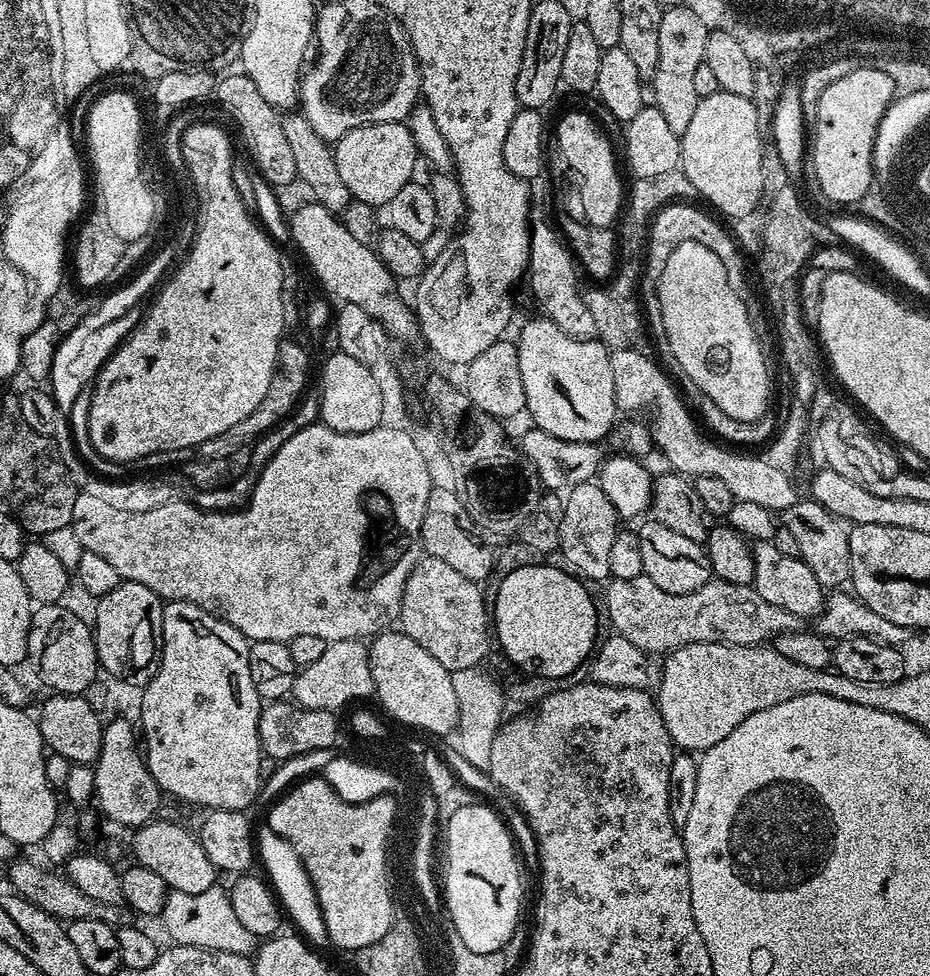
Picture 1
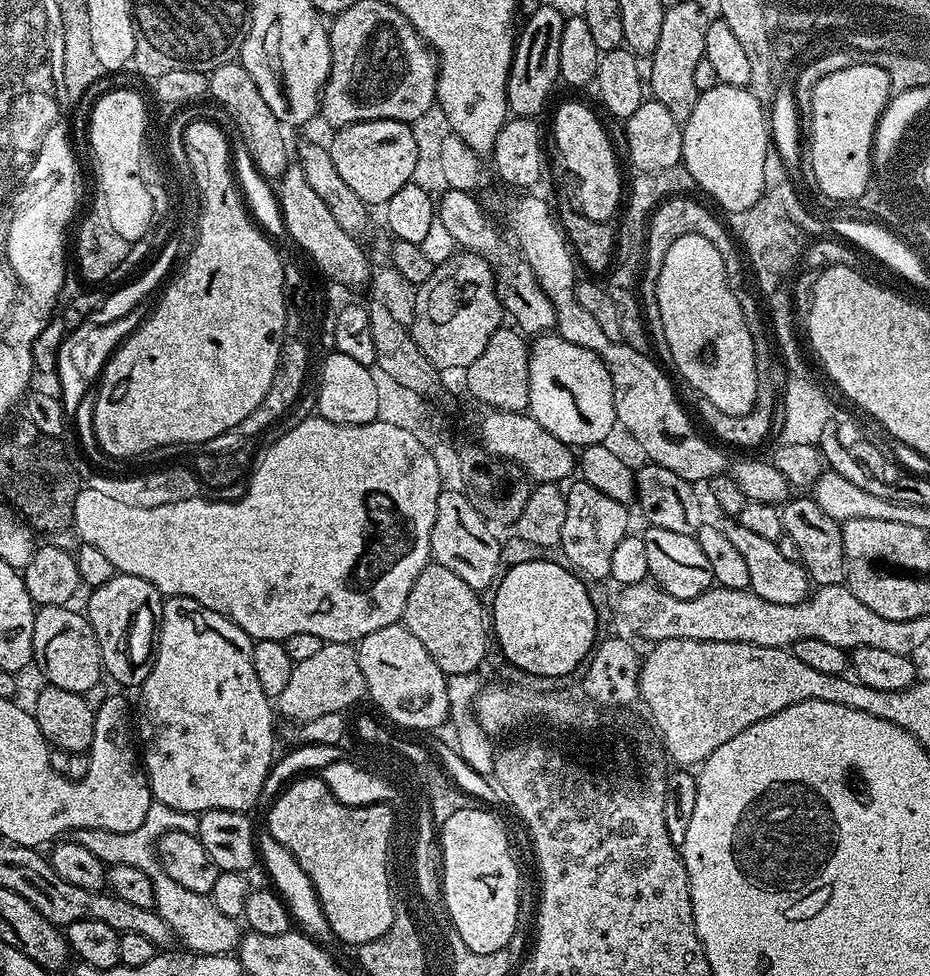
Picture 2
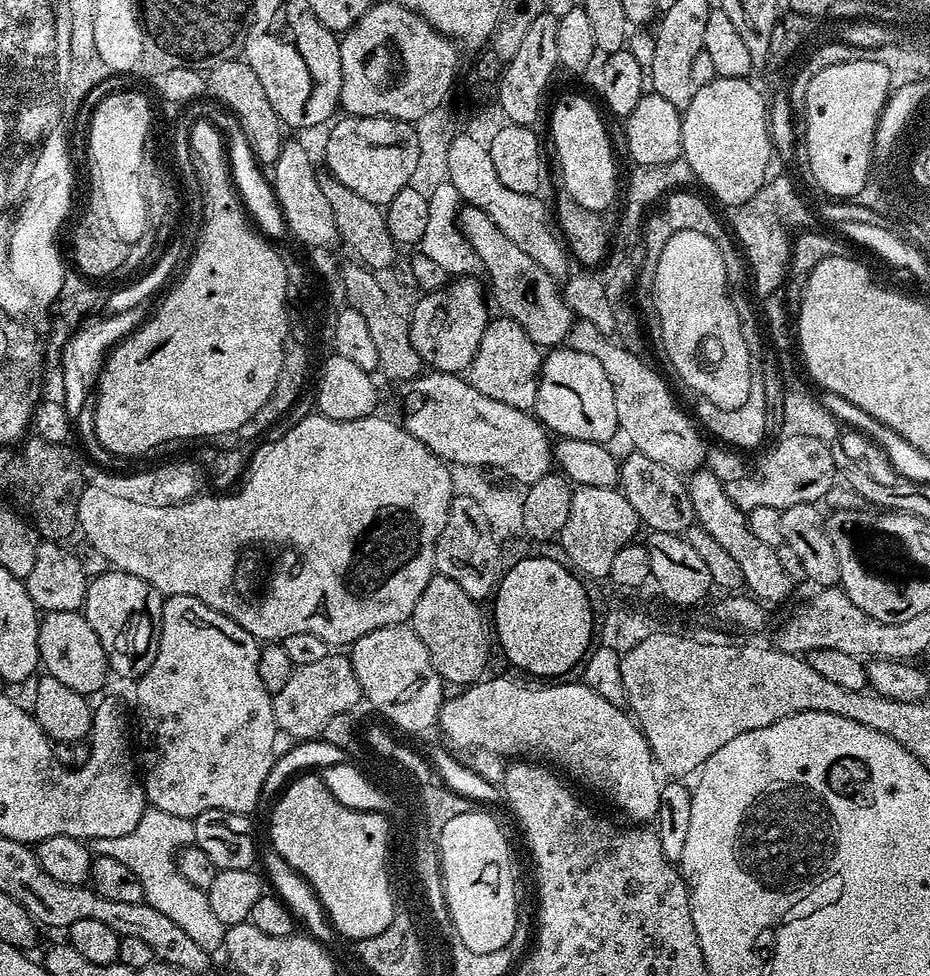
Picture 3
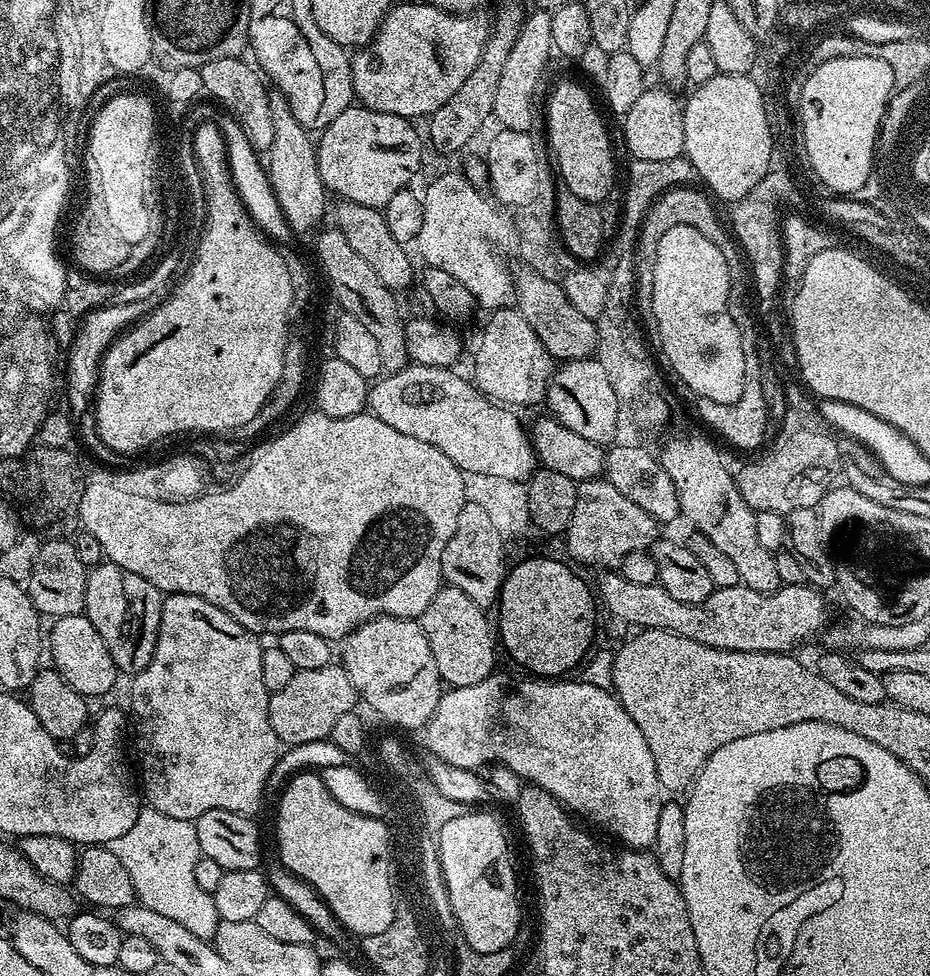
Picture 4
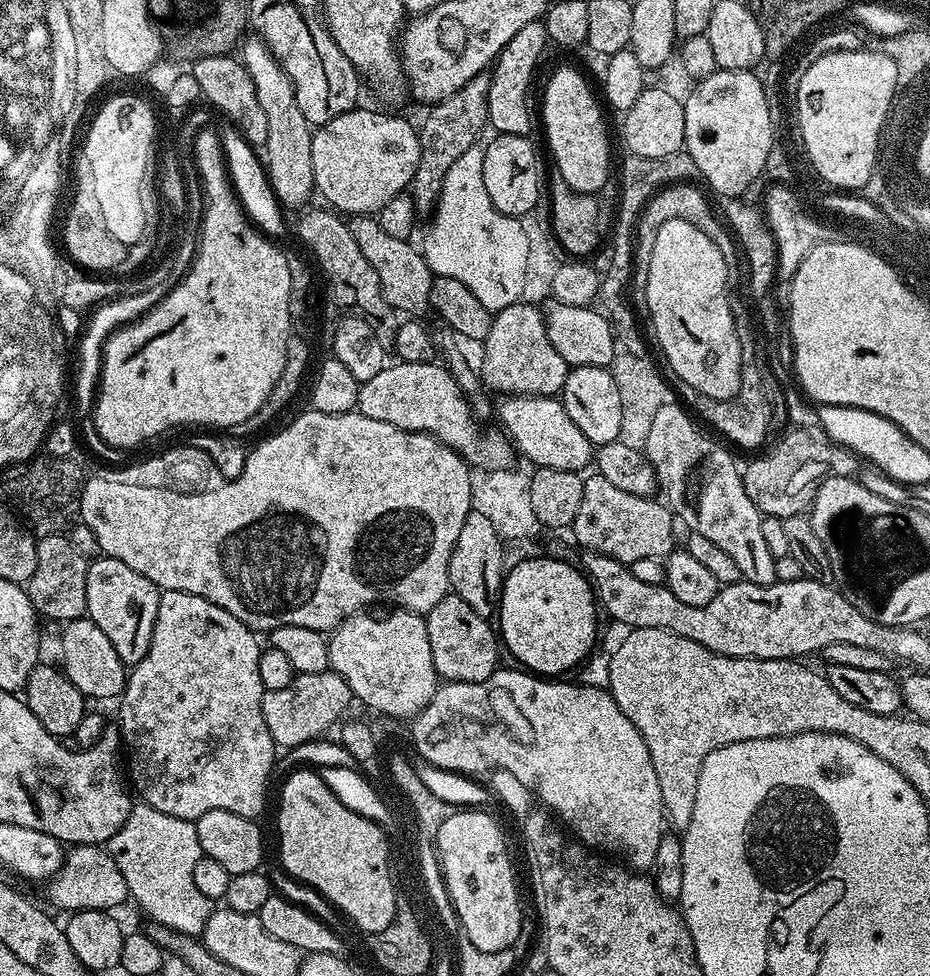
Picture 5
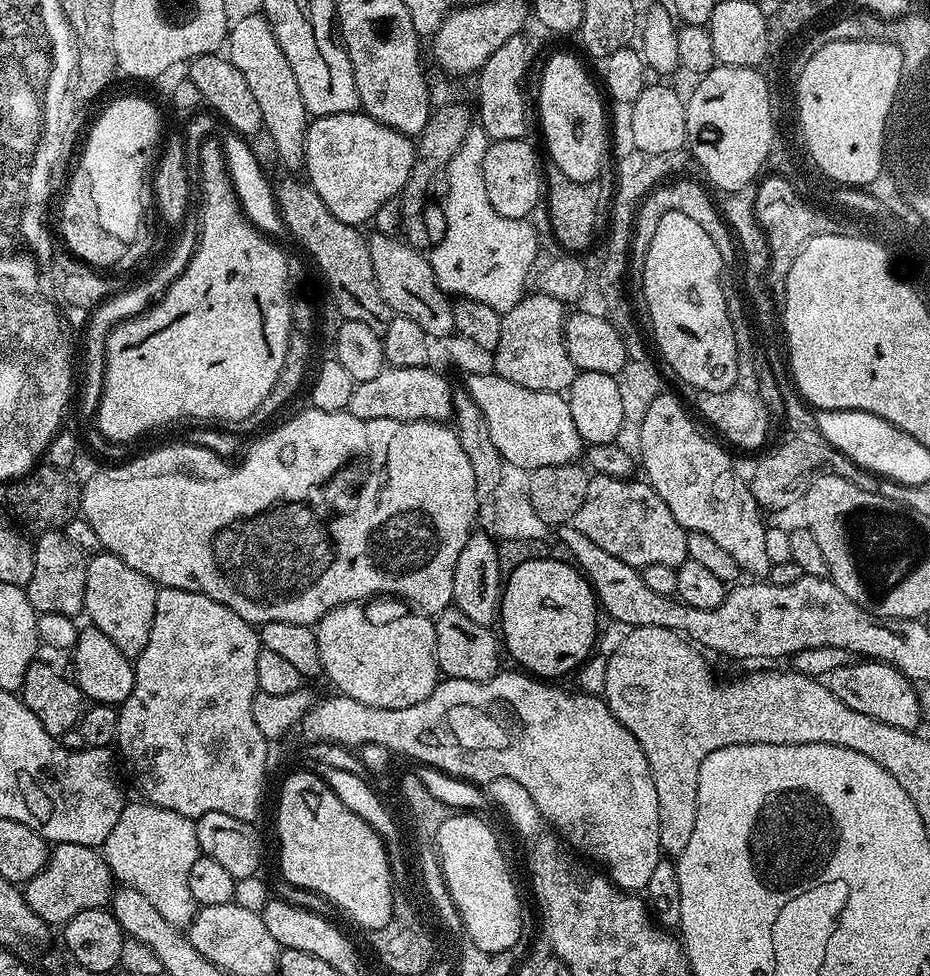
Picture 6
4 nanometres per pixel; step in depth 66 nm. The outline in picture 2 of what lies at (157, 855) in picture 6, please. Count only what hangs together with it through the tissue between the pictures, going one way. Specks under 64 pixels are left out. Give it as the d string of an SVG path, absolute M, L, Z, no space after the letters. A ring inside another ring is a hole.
M153 802L150 810L146 810L146 818L142 826L138 826L138 830L115 832L101 828L77 828L74 838L106 866L138 866L138 870L142 870L142 874L146 874L146 878L150 878L154 886L156 913L162 918L162 922L166 922L166 926L170 926L173 937L184 943L183 947L187 951L197 956L226 956L235 953L240 947L241 925L235 919L222 914L211 895L194 894L194 890L186 890L186 886L174 882L174 878L170 878L170 874L162 870L160 859L156 856L156 843L162 836L168 832L195 833L199 821L197 813L174 810L165 804Z

